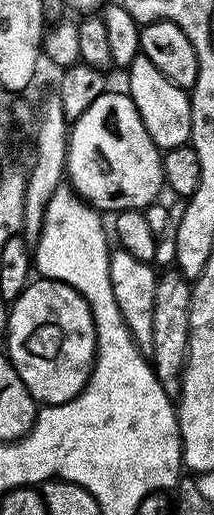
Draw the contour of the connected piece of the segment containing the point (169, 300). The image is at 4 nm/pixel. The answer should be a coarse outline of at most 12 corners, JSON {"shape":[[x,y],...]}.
{"shape":[[157,276],[150,360],[166,395],[180,396],[192,285]]}

